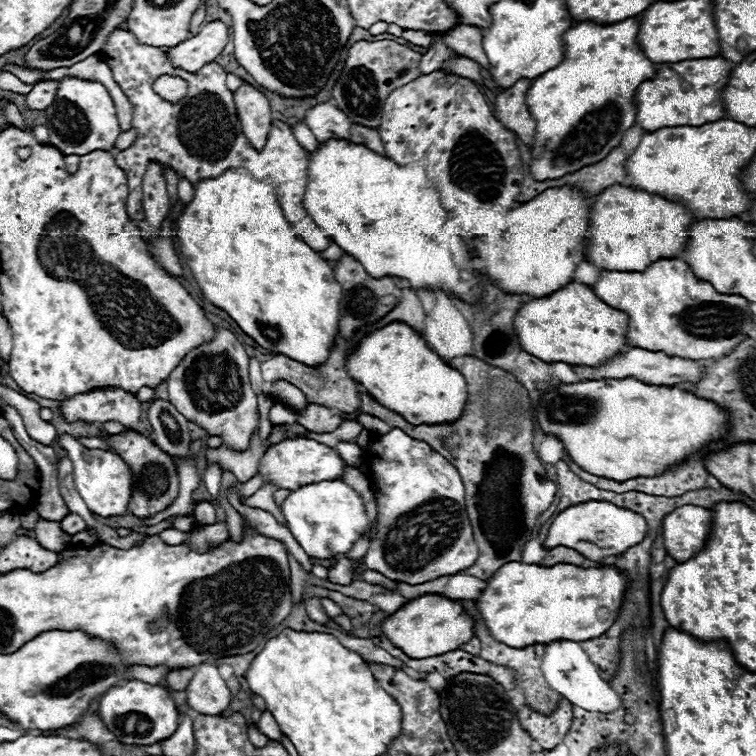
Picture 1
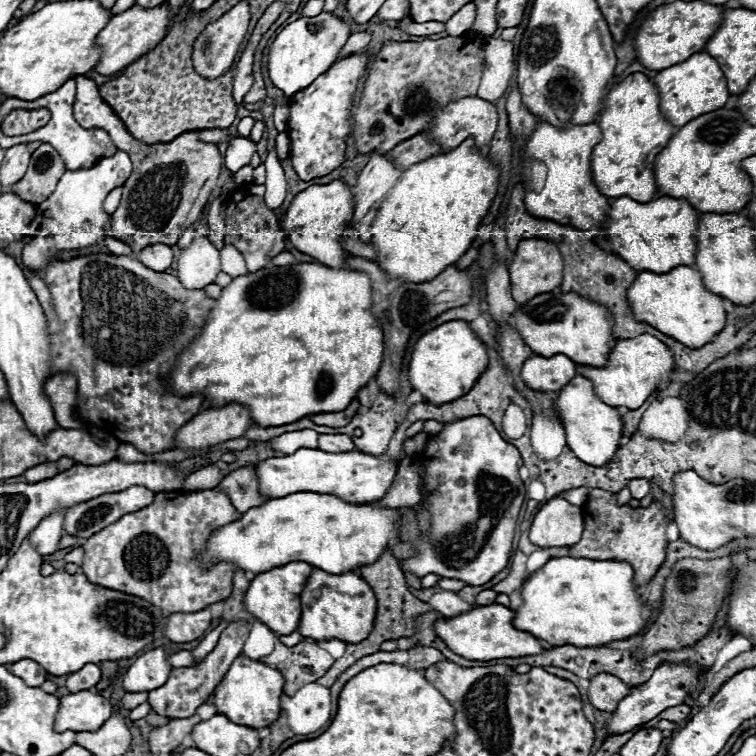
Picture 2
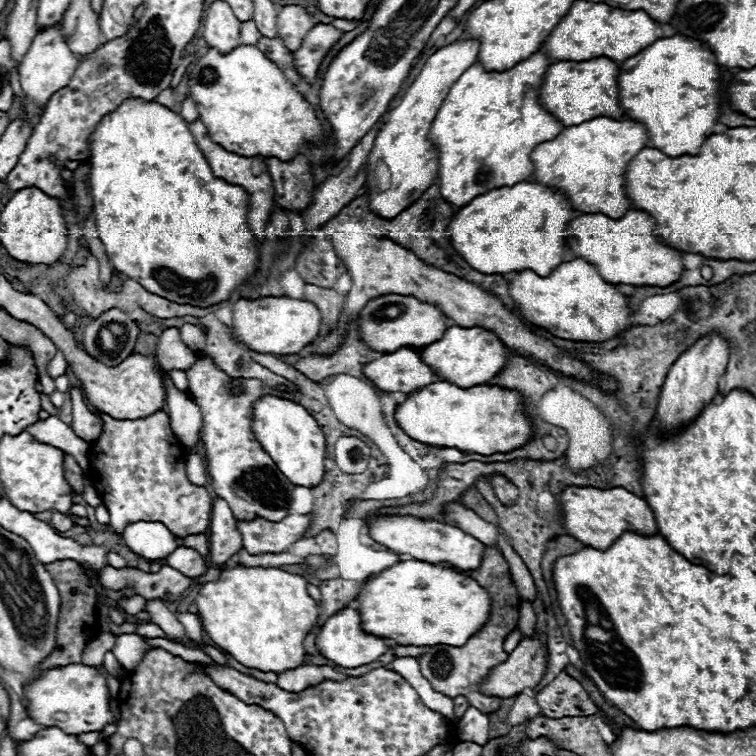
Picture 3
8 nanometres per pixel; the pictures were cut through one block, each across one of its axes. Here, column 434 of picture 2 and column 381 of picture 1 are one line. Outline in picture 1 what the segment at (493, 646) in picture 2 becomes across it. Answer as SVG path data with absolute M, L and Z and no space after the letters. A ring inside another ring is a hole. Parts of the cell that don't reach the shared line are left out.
M424 594L420 598L408 600L400 610L396 610L380 624L380 630L394 646L398 646L410 658L428 658L434 654L446 654L450 650L460 648L474 636L472 618L464 614L458 602L444 598L440 594Z

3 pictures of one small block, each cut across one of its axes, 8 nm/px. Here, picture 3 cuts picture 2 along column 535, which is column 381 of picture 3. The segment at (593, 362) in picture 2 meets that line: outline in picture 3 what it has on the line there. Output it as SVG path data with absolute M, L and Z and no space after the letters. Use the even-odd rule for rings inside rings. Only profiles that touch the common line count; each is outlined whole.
M388 294L376 300L370 300L360 316L358 316L358 328L360 328L360 336L362 340L376 352L390 352L390 350L398 350L402 346L410 346L410 348L424 348L430 342L436 342L438 338L442 338L442 334L446 332L446 314L428 302L420 302L414 296L400 296L400 294Z

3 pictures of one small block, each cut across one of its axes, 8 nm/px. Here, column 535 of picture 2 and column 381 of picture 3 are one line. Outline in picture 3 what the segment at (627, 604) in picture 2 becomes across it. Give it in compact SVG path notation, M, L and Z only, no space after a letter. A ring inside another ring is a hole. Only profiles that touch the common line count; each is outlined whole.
M404 560L384 572L380 572L376 578L368 580L358 598L358 612L362 618L362 630L374 636L392 638L402 646L436 646L436 644L448 644L448 646L464 646L468 638L472 638L482 626L488 622L490 616L490 596L474 578L450 570L444 564L430 564L420 560Z

